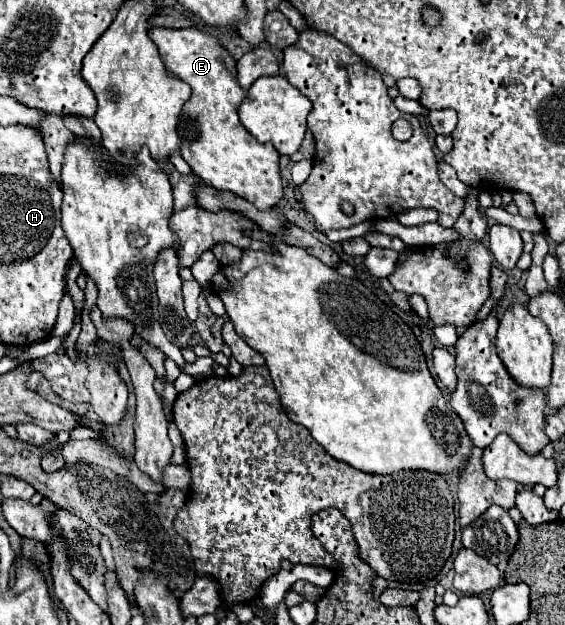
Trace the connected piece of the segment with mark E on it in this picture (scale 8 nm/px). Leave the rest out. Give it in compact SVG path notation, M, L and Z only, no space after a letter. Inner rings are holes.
M151 28L149 38L159 48L167 72L191 86L191 98L183 106L187 118L185 130L181 132L181 156L193 174L215 190L235 192L259 210L277 206L283 196L279 154L271 144L259 144L237 116L245 90L237 82L235 60L229 52L211 34L199 28Z

